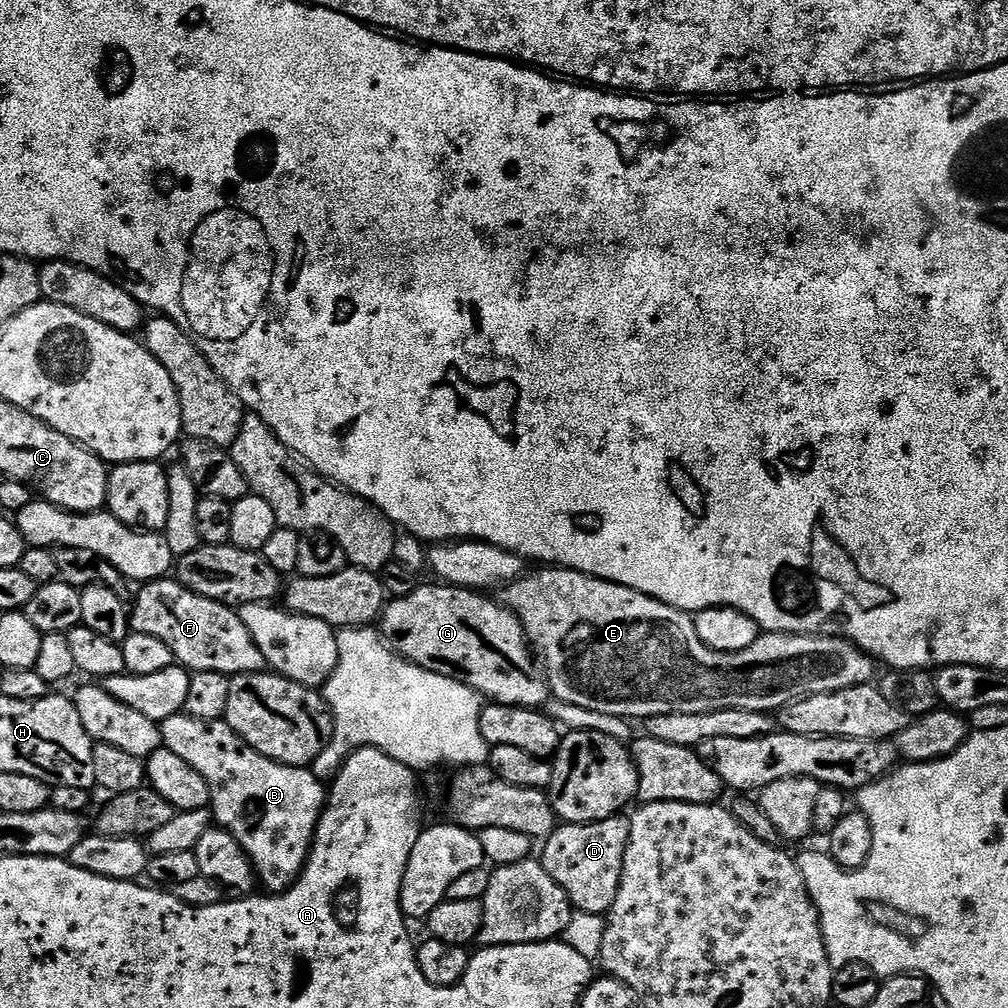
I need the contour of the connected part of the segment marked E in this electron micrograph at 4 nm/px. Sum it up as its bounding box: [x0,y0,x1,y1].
[502,566,877,722]

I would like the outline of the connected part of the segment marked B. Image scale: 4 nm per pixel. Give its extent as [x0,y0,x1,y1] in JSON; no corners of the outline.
[160,714,326,894]

